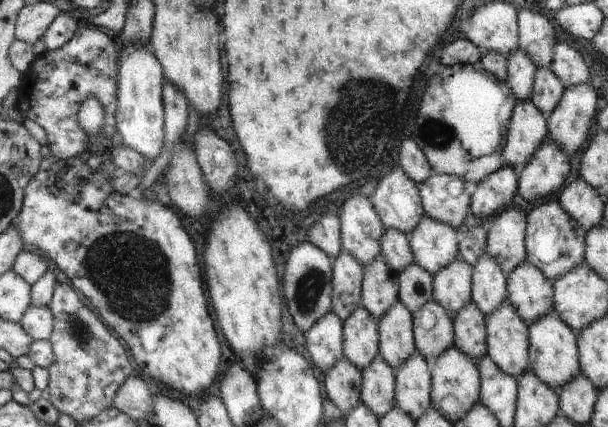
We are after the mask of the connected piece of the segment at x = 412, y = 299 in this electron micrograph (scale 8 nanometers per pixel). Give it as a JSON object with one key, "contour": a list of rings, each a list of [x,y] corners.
{"contour":[[[412,262],[398,272],[398,297],[410,313],[433,300],[432,276]]]}

